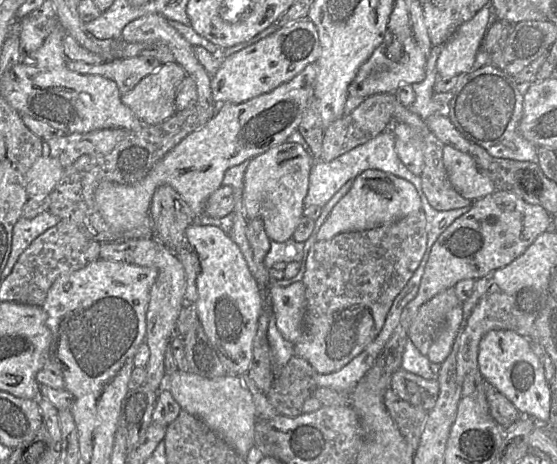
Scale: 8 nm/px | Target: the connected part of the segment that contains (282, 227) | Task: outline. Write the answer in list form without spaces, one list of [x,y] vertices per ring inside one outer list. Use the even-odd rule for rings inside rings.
[[[285,142],[250,160],[245,171],[242,202],[247,222],[261,218],[271,241],[285,242],[303,217],[304,199],[308,193],[312,159],[304,148]]]

